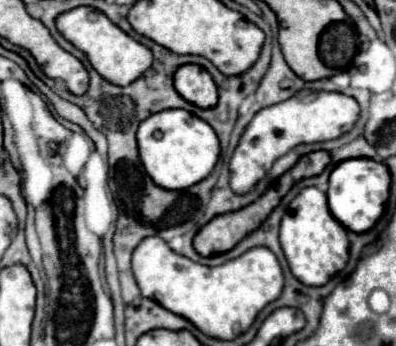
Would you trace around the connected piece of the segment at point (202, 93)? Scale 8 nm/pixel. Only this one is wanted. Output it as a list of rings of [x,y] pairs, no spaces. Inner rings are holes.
[[[182,65],[174,75],[176,91],[198,107],[214,107],[218,101],[216,83],[210,73],[200,65]]]

